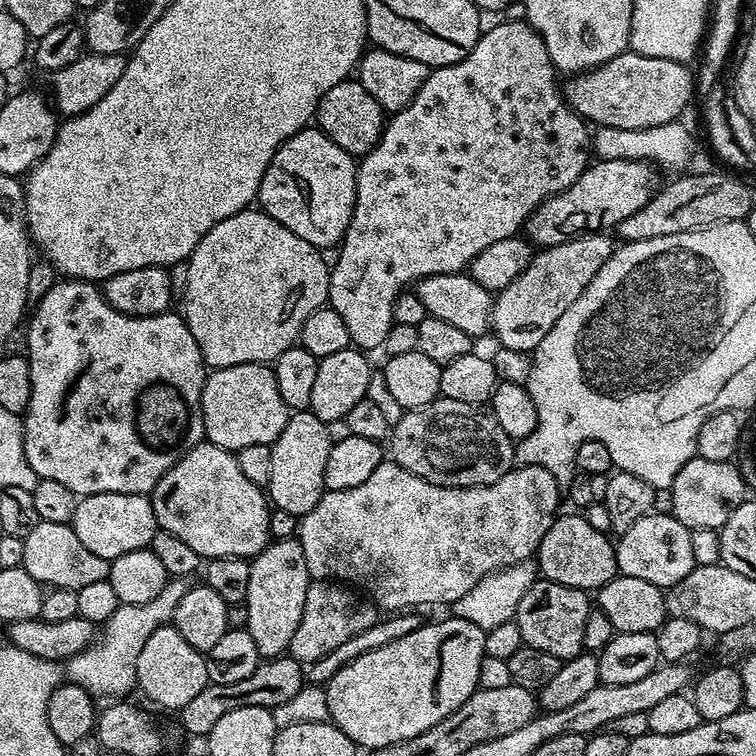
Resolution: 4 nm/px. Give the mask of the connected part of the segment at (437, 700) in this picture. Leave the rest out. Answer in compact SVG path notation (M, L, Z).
M453 615L437 624L421 623L414 634L406 634L406 638L398 638L398 642L378 646L378 650L370 650L370 654L362 654L362 658L354 658L354 662L342 666L342 670L338 670L326 685L331 723L364 750L390 746L394 742L414 738L414 734L422 734L422 730L430 730L430 726L442 722L446 714L454 714L454 710L458 710L458 706L462 706L462 702L466 702L466 698L480 687L478 670L482 670L485 656L484 634L485 629L474 626L474 622Z

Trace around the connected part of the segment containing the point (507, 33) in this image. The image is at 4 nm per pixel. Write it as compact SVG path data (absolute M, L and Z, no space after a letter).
M527 19L504 20L492 29L485 31L479 42L454 66L442 66L429 71L426 82L422 82L422 90L414 94L414 98L400 112L393 112L387 117L384 132L380 136L375 148L371 148L366 155L359 157L356 169L356 201L354 214L350 218L350 226L346 230L344 239L338 245L335 253L336 264L331 265L328 274L328 303L342 317L342 323L350 334L352 344L361 350L379 350L382 338L390 331L396 299L406 286L415 285L417 280L433 276L434 274L454 274L464 272L471 265L472 260L486 246L494 246L494 242L502 242L502 238L517 235L523 229L528 215L539 206L542 201L550 199L554 194L566 191L579 176L588 169L590 163L590 149L594 140L588 131L589 125L584 117L579 116L564 99L561 89L556 88L558 73L550 62L550 54L546 54L546 42L541 38Z

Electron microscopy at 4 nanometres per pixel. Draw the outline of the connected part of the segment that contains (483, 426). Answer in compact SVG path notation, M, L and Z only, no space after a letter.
M437 398L421 408L409 408L390 428L391 459L398 466L447 488L477 488L498 482L514 467L514 441L498 426L491 411L466 402Z

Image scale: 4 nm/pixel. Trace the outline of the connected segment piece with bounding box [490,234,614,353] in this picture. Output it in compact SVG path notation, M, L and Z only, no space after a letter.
M608 234L579 236L558 246L540 248L514 282L495 293L492 301L491 331L496 331L499 347L531 353L554 330L554 322L578 302L582 290L594 282L594 274L612 257L614 243Z

